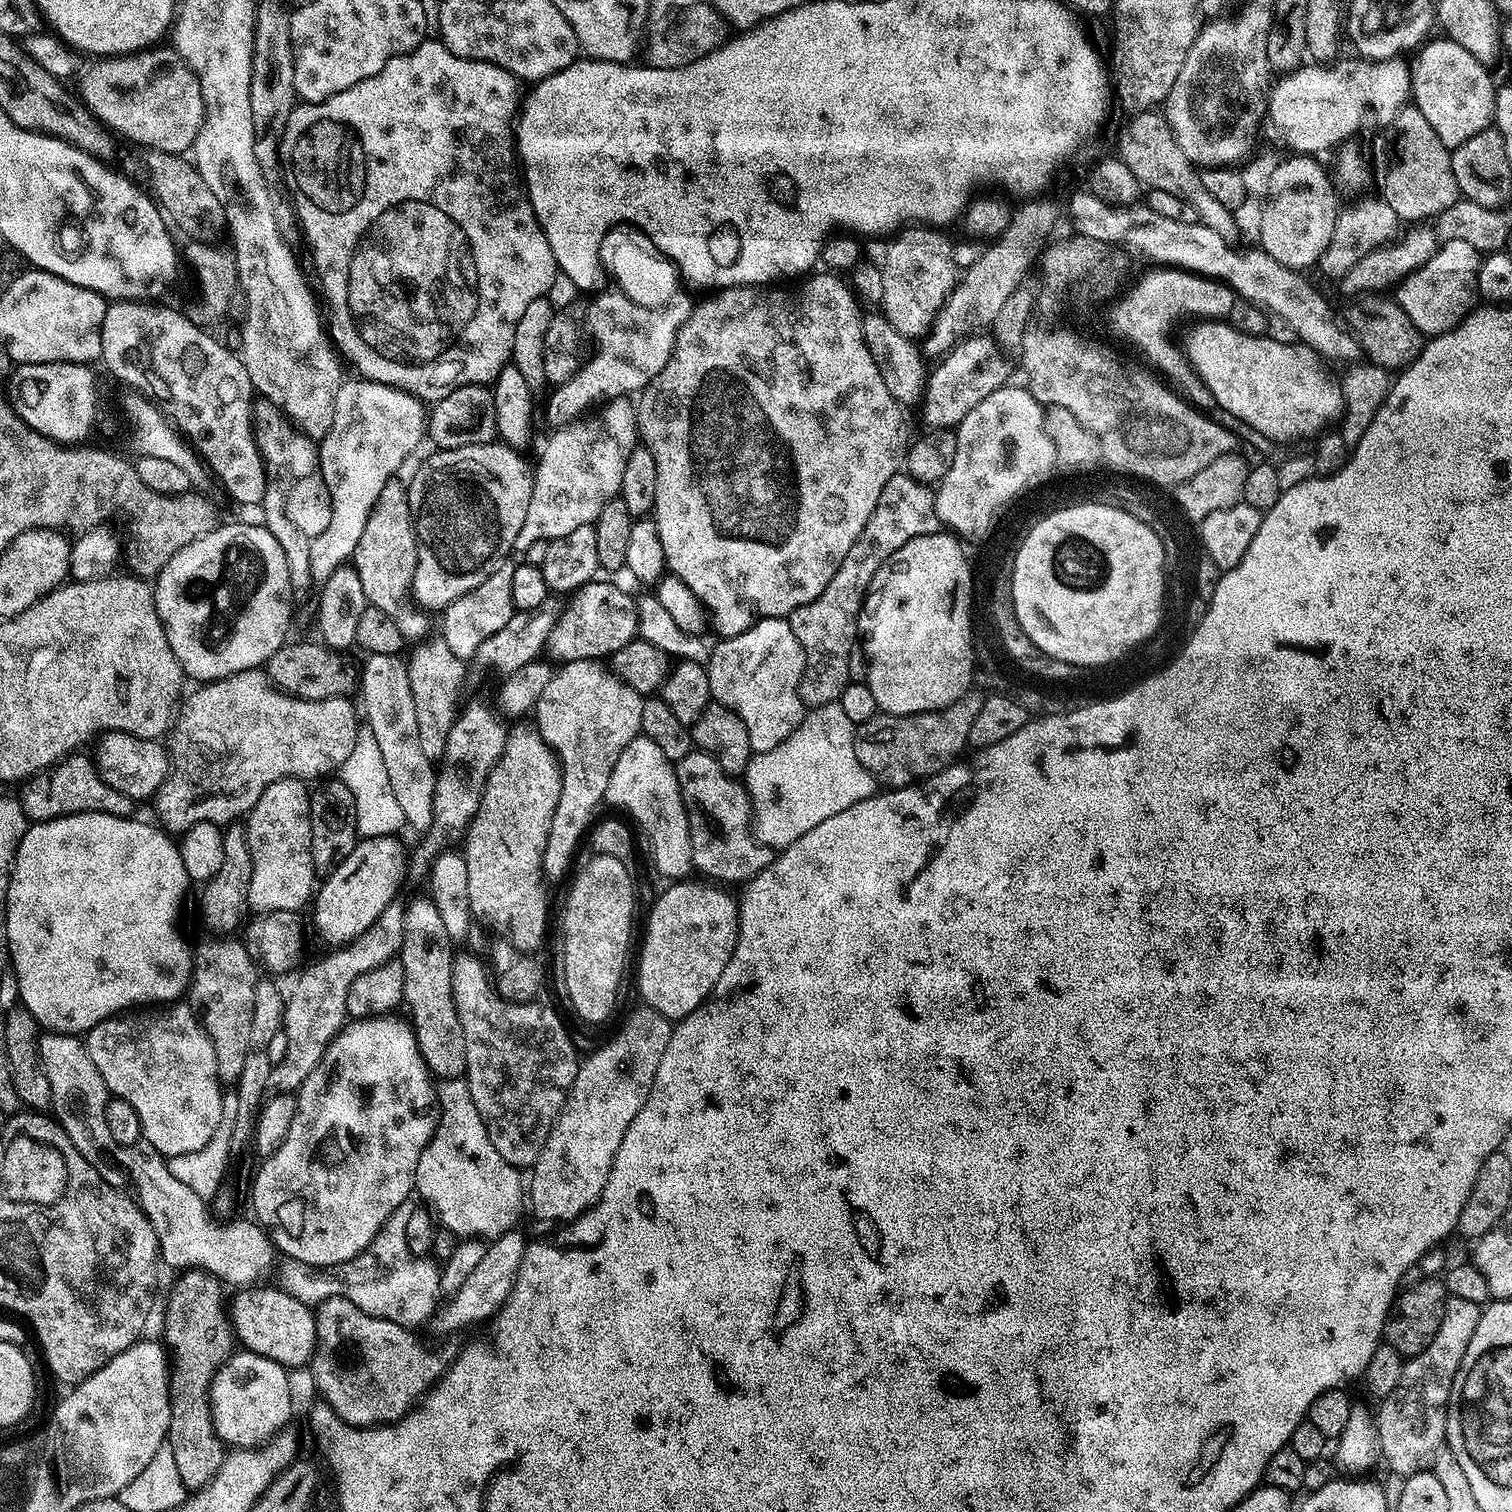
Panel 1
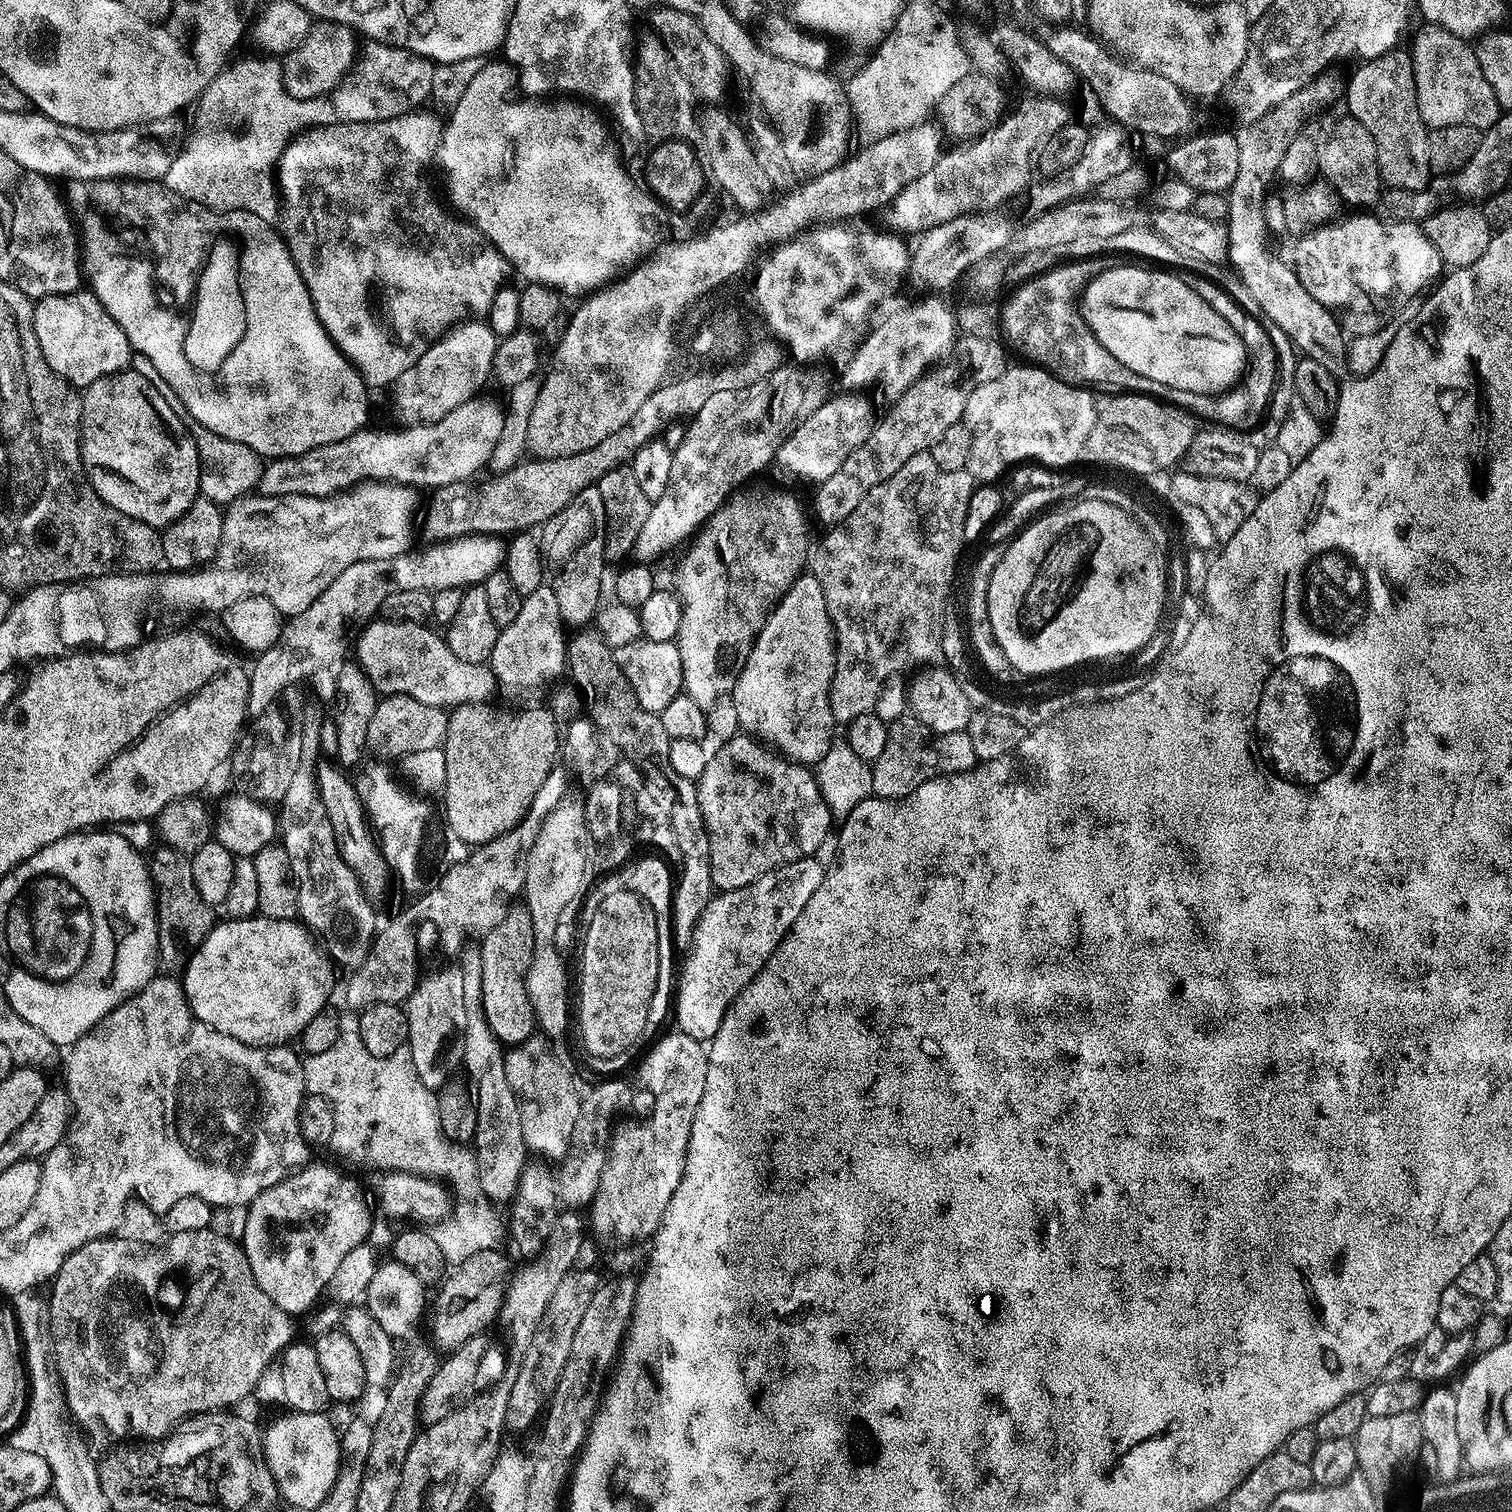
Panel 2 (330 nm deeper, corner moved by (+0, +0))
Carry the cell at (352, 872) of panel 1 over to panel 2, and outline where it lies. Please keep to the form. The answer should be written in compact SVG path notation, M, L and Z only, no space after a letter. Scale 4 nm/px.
M257 914L245 920L224 918L213 924L204 941L191 949L182 968L182 985L186 1002L197 1020L243 1044L271 1048L295 1041L306 1022L325 1011L324 1003L332 992L331 967L325 949L299 919L275 920Z

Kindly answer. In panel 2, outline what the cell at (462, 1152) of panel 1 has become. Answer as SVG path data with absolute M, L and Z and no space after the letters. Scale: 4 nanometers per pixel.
M355 1030L341 1031L338 1042L325 1050L323 1054L305 1055L304 1086L311 1095L326 1098L330 1110L334 1110L334 1134L330 1145L331 1151L341 1152L344 1156L353 1156L356 1160L368 1159L376 1168L384 1168L385 1173L408 1172L410 1175L431 1177L441 1181L450 1189L454 1197L454 1207L447 1219L437 1223L434 1235L438 1250L442 1250L445 1261L455 1266L479 1251L499 1249L506 1240L506 1224L500 1221L495 1212L493 1201L485 1196L480 1185L480 1167L476 1153L463 1143L455 1143L444 1136L439 1124L437 1097L433 1091L422 1086L418 1070L414 1070L412 1056L407 1047L399 1048L386 1058L378 1058L362 1046L362 1038Z

